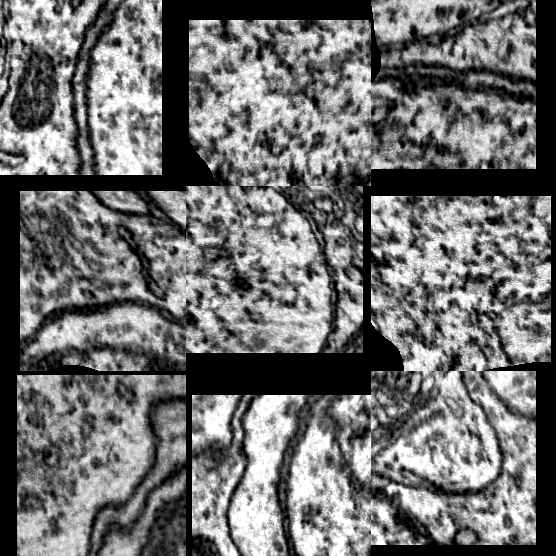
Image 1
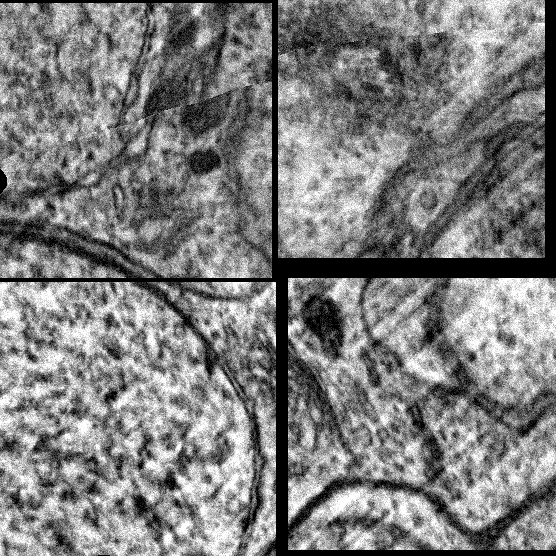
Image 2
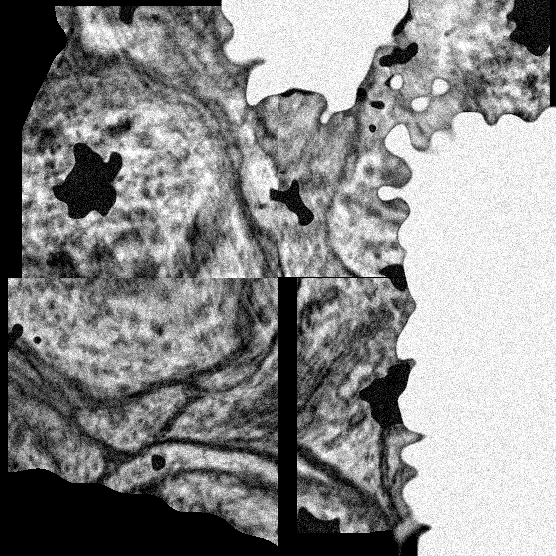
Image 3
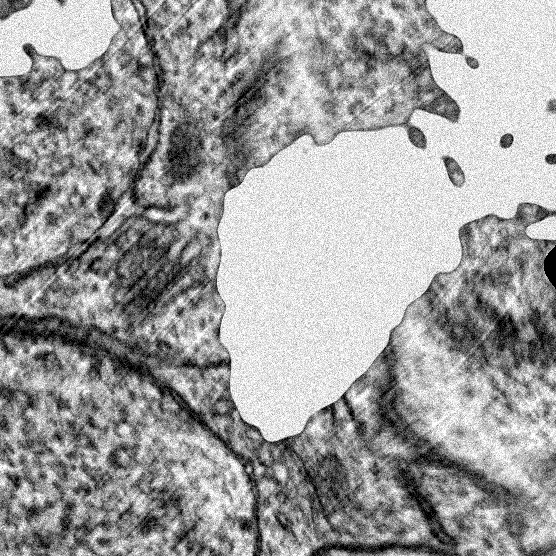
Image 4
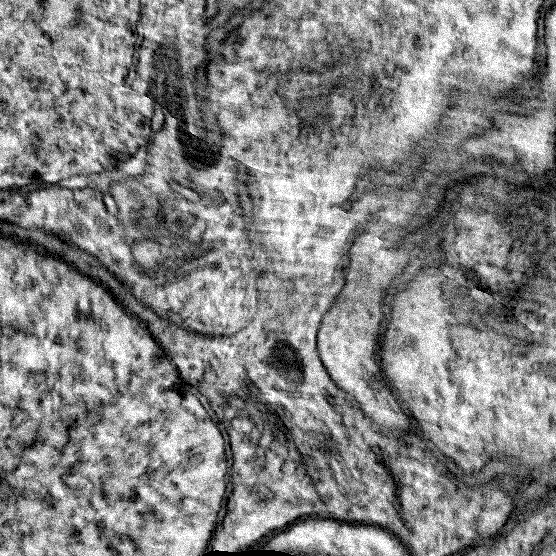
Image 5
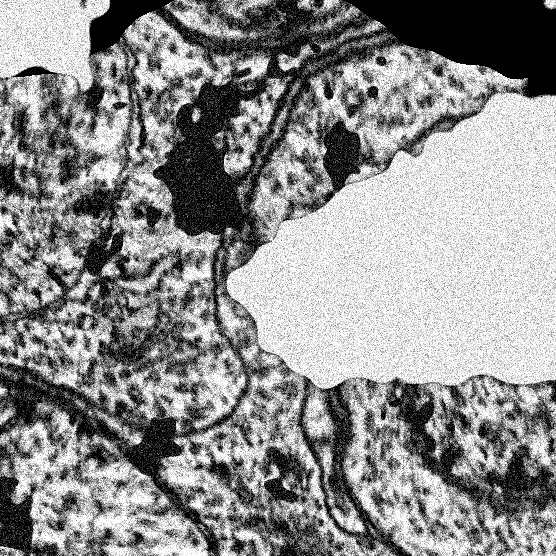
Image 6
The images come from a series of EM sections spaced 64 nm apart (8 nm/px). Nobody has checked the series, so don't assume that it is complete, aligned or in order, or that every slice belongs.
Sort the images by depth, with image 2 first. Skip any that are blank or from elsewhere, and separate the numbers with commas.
2, 5, 1, 4, 3, 6

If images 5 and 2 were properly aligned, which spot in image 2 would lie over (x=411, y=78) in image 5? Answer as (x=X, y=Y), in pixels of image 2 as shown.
(x=456, y=45)

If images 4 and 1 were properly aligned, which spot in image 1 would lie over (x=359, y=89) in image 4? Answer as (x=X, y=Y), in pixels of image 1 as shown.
(x=79, y=440)

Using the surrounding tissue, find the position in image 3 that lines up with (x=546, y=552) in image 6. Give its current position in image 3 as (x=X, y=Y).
(x=14, y=319)

